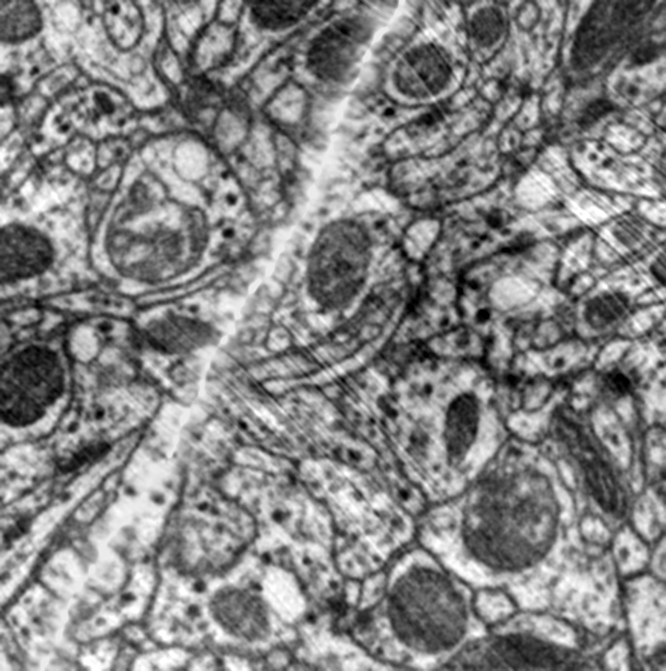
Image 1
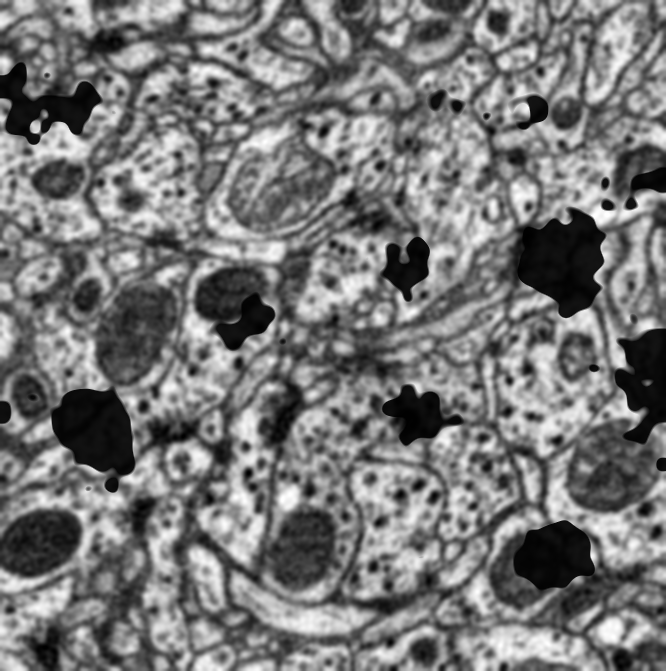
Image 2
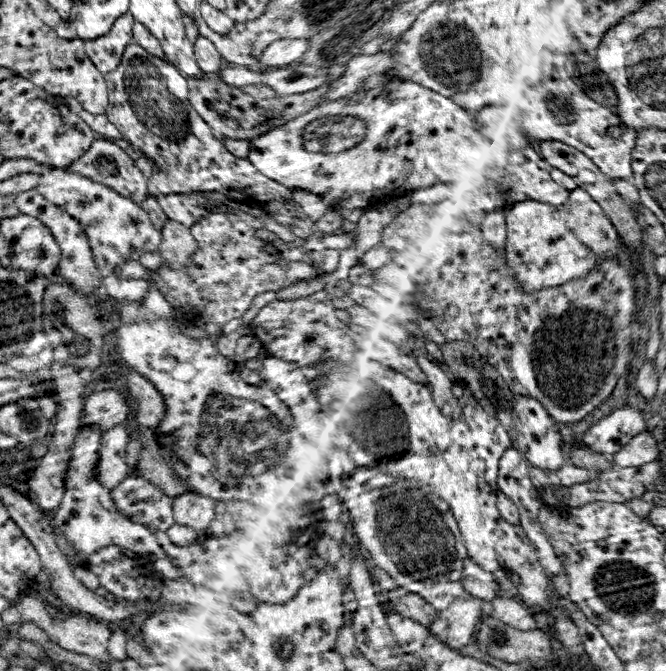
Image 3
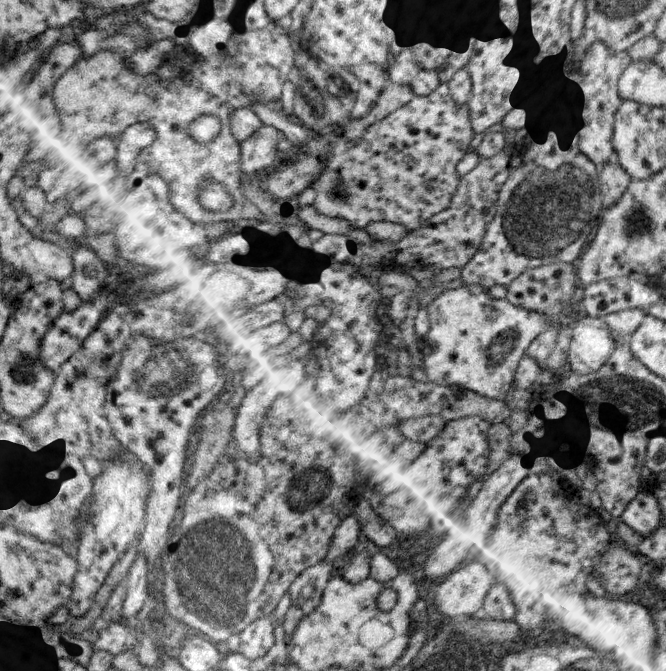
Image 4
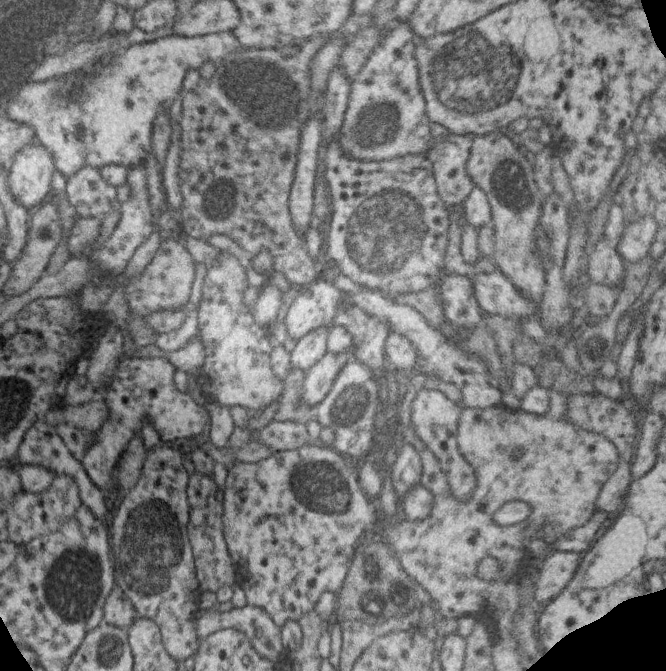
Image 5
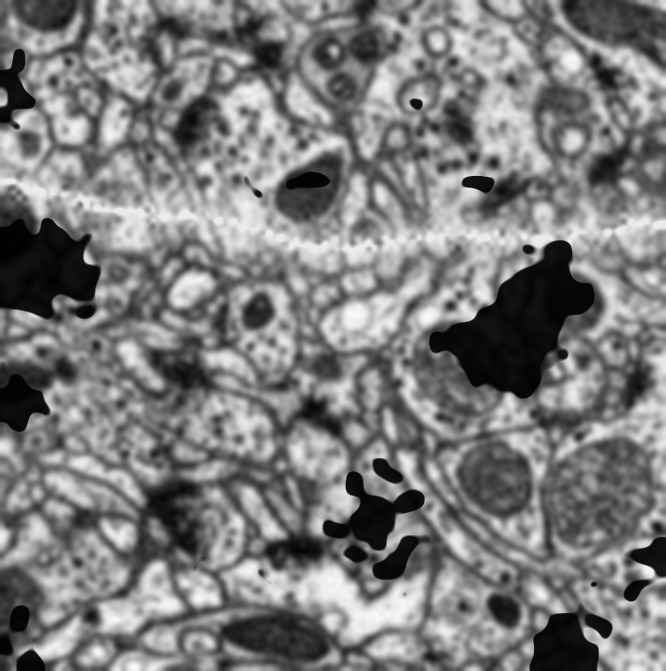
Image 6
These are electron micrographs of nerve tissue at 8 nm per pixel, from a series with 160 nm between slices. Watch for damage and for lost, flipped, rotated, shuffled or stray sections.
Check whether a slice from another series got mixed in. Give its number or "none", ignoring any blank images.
none

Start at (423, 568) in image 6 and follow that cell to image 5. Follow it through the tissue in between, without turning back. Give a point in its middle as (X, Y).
(98, 117)

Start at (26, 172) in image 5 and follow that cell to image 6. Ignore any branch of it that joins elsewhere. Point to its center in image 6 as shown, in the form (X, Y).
(202, 593)

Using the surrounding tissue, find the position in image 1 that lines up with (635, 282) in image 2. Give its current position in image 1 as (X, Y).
(533, 320)

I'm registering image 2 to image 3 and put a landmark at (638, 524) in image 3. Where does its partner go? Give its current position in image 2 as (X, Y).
(107, 587)

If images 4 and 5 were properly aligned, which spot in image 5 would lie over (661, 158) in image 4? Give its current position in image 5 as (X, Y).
(79, 654)

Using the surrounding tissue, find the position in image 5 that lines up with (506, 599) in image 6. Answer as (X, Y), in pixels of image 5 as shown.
(327, 24)

